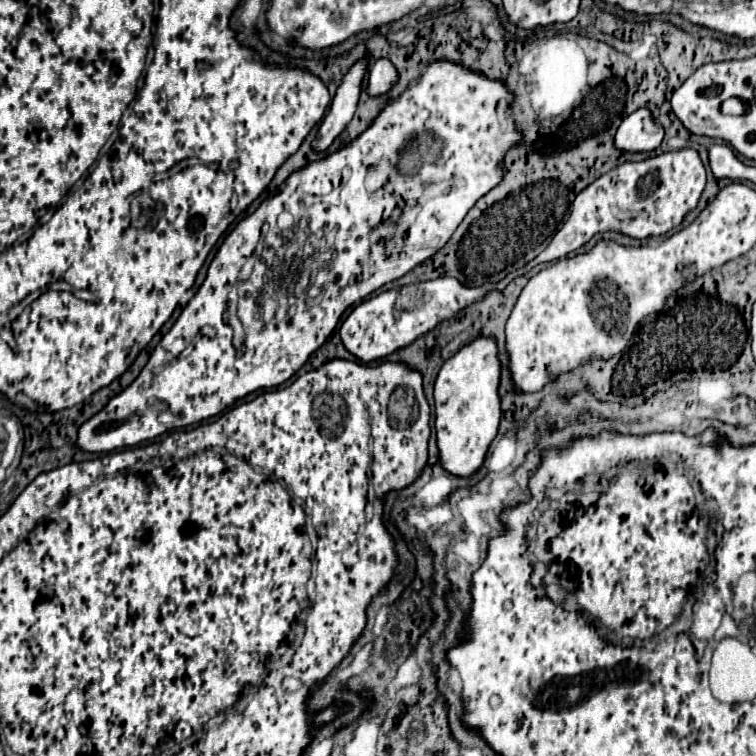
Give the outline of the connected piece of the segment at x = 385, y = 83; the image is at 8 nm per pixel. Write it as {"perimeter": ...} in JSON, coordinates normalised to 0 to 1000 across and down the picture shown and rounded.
{"perimeter":[[[499,78],[485,97],[485,126],[488,128],[501,128],[501,126],[512,126],[522,110],[528,104],[528,97],[522,91],[522,86],[515,78]]]}

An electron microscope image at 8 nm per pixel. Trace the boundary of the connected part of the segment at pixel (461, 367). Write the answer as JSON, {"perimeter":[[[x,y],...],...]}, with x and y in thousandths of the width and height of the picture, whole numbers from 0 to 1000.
{"perimeter":[[[634,446],[589,478],[575,504],[575,567],[583,618],[602,631],[628,628],[642,610],[644,594],[660,570],[660,475],[657,456],[649,446]]]}

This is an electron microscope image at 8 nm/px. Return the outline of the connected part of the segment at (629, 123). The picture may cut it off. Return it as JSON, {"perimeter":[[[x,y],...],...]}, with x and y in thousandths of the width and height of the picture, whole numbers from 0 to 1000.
{"perimeter":[[[843,144],[816,171],[813,194],[832,202],[858,202],[872,194],[877,184],[877,168],[861,155],[856,144]]]}

